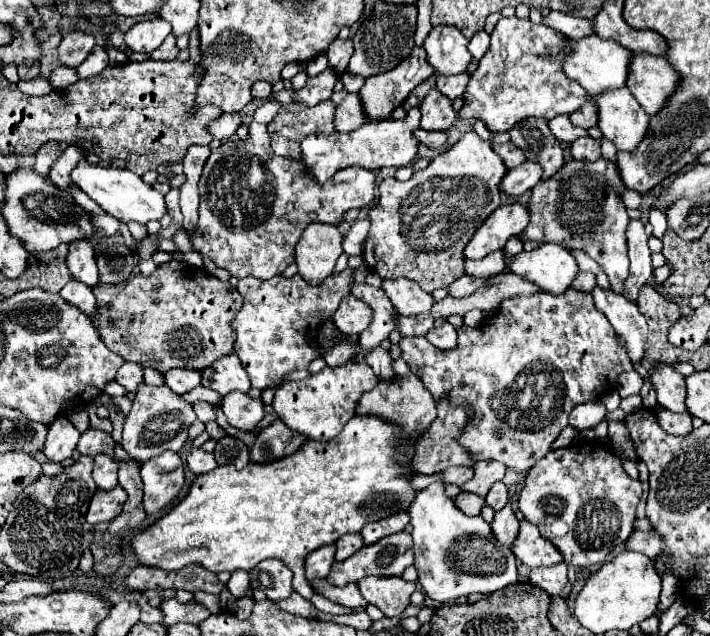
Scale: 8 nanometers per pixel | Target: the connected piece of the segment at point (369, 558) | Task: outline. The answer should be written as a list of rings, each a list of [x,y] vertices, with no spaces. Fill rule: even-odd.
[[[400,532],[394,536],[382,538],[378,544],[360,548],[354,556],[344,562],[334,562],[326,580],[334,586],[346,586],[350,582],[360,582],[366,576],[402,576],[402,572],[414,564],[414,550],[412,550],[412,536],[408,532]]]

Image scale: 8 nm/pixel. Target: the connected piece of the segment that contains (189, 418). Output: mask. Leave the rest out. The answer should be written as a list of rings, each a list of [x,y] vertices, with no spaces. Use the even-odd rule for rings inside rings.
[[[142,384],[132,402],[132,410],[124,422],[120,446],[128,452],[128,456],[132,456],[138,462],[146,462],[154,456],[160,456],[166,450],[180,452],[184,442],[188,440],[188,426],[194,420],[196,420],[196,416],[194,416],[192,406],[186,404],[168,386],[158,386],[158,390],[156,390],[152,386]]]

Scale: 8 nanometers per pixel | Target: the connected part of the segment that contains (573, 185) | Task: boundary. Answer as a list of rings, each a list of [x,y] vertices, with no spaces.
[[[598,158],[596,162],[570,160],[556,176],[534,186],[528,206],[530,224],[522,236],[524,240],[556,242],[566,248],[584,250],[608,274],[612,290],[624,294],[624,282],[628,278],[626,224],[630,218],[622,202],[622,192],[624,184],[614,162],[604,158]]]

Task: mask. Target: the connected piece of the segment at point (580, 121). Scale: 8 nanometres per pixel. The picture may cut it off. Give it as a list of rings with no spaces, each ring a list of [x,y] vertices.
[[[590,100],[586,104],[582,104],[578,110],[574,110],[572,114],[568,114],[570,122],[574,126],[580,126],[580,128],[592,128],[598,124],[598,112],[596,112],[596,104],[592,104]]]

